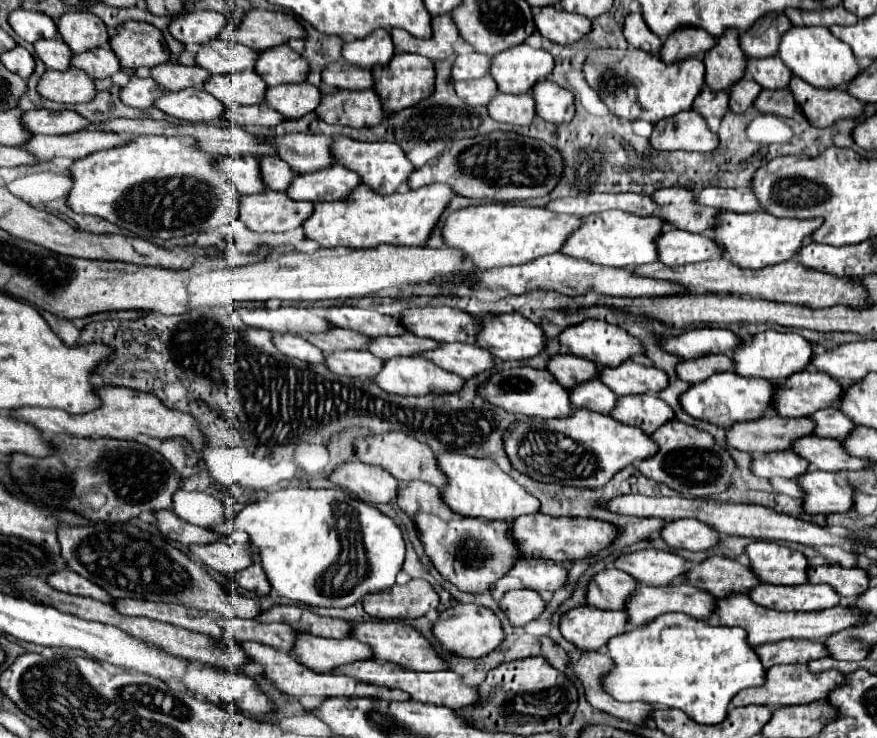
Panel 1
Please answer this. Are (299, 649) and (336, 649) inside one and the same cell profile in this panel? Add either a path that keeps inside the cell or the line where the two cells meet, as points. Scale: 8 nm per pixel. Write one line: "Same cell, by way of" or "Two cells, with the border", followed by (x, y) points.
Same cell, by way of (318, 651)

